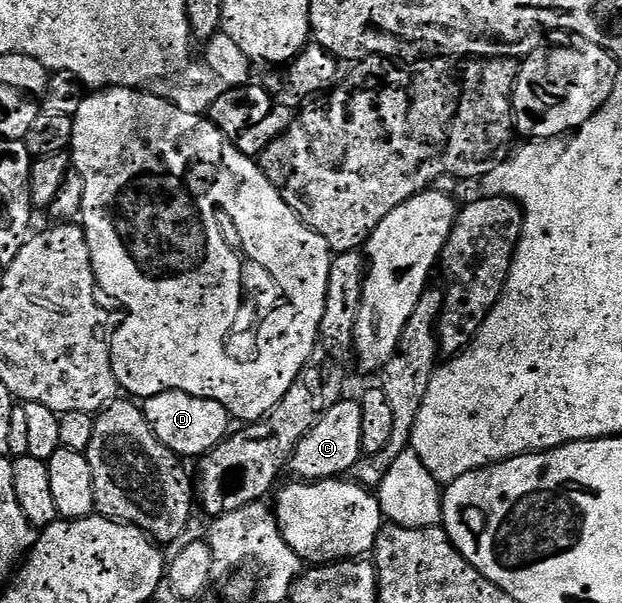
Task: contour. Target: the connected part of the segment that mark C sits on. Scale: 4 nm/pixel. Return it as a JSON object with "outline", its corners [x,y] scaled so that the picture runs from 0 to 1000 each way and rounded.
{"outline":[[[551,662],[521,680],[516,698],[490,718],[490,725],[468,753],[465,781],[481,798],[542,794],[569,783],[574,765],[584,755],[580,738],[580,672],[577,662]]]}

